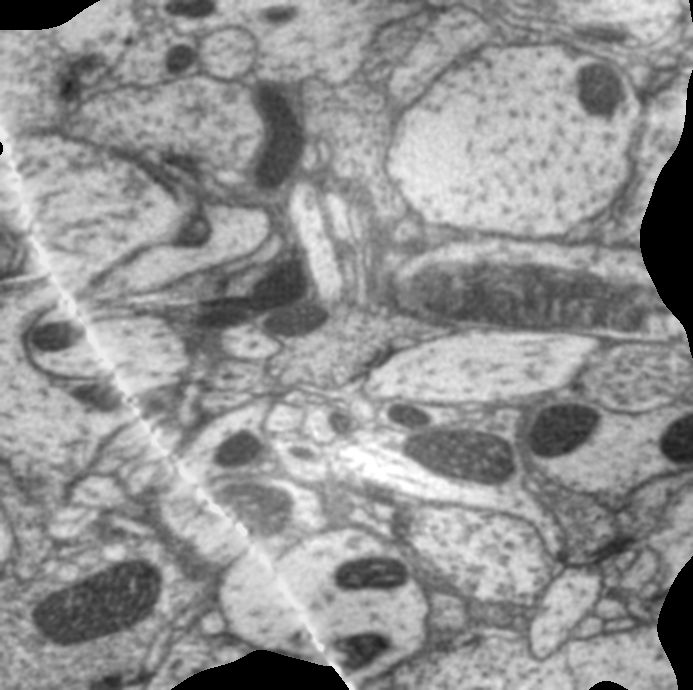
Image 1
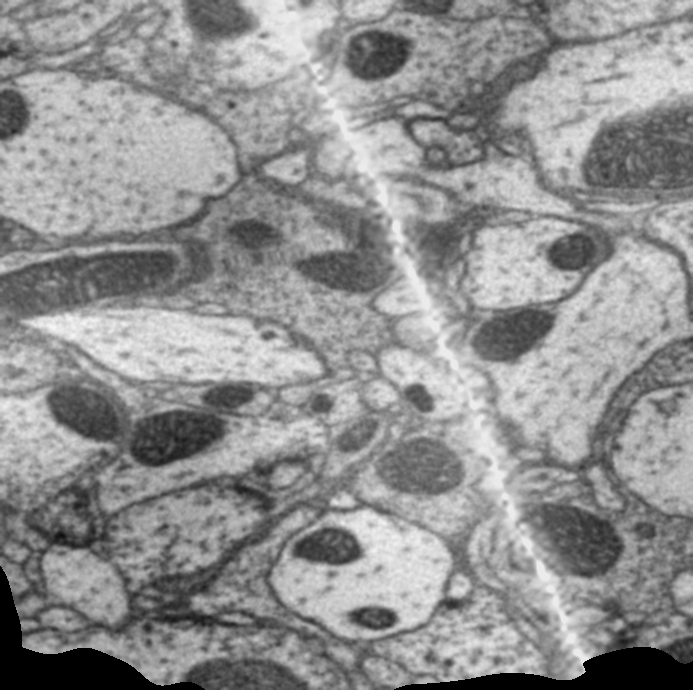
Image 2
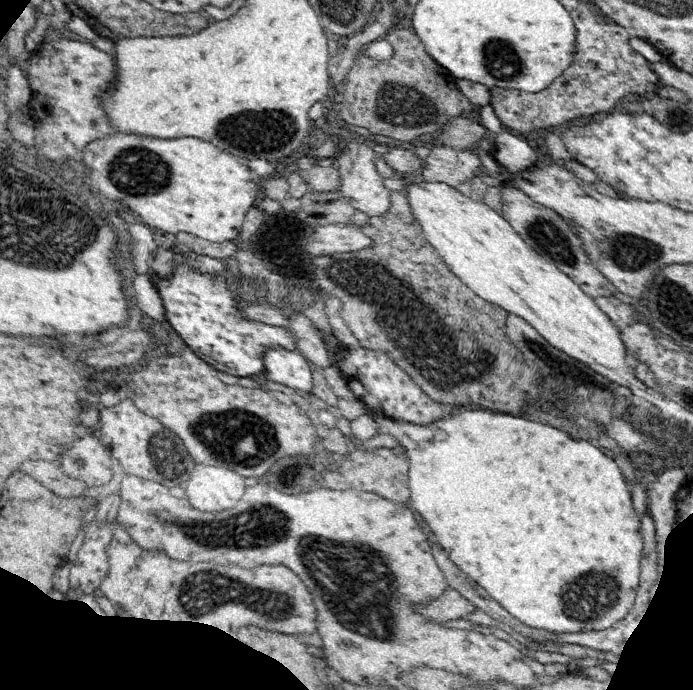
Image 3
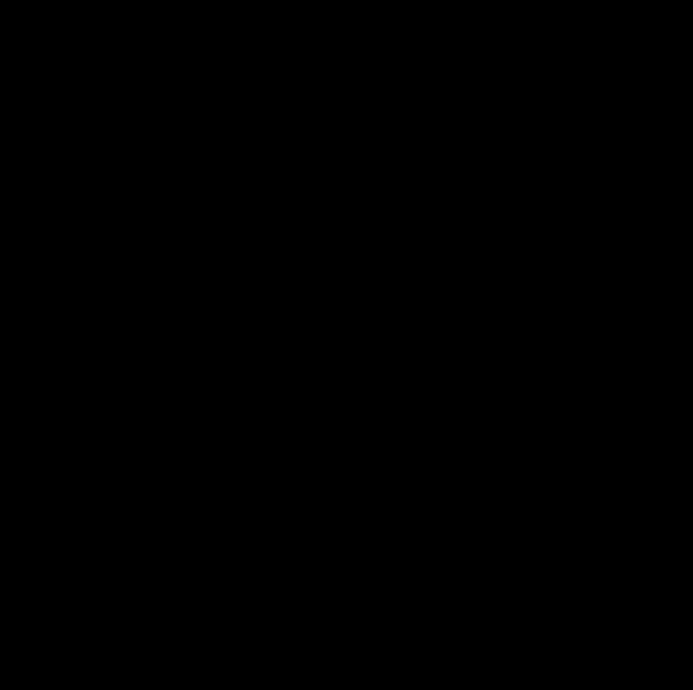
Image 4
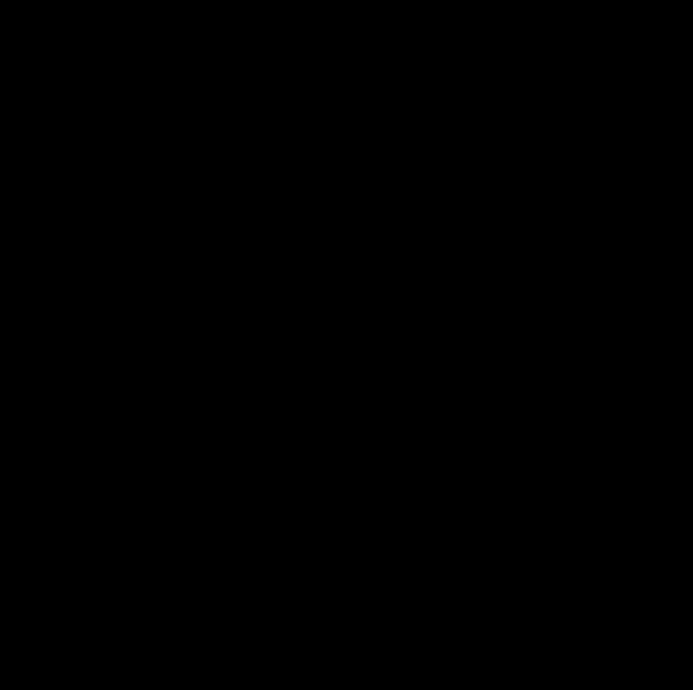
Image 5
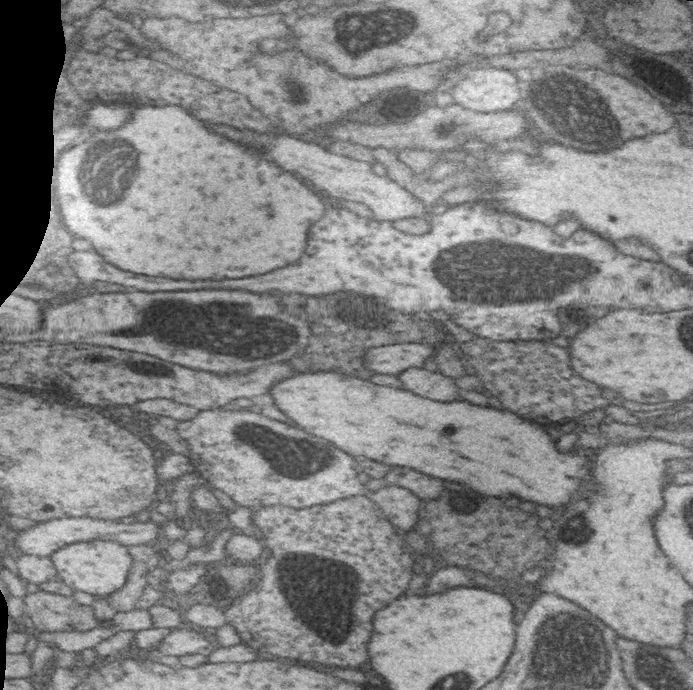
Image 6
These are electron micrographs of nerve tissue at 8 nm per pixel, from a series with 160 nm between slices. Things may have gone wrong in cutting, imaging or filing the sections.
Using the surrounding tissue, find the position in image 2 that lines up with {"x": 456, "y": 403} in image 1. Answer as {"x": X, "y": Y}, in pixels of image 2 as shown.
{"x": 183, "y": 380}

